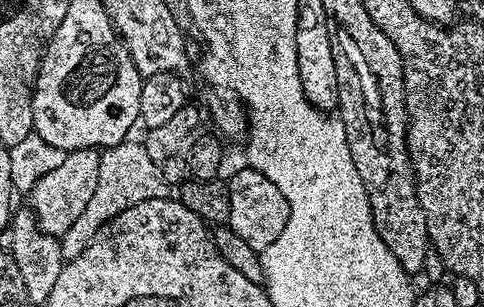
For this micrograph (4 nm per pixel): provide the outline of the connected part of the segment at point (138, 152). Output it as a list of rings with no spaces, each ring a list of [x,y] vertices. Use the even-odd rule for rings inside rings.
[[[124,140],[118,146],[112,146],[102,151],[99,159],[99,175],[97,176],[97,189],[93,192],[89,204],[85,204],[85,212],[81,212],[77,228],[78,235],[65,232],[61,235],[61,245],[64,259],[76,258],[83,248],[95,239],[95,233],[111,218],[117,216],[125,208],[133,204],[141,204],[141,200],[150,198],[165,198],[169,194],[169,184],[157,172],[153,160],[149,160],[146,145],[139,146],[132,140]]]

